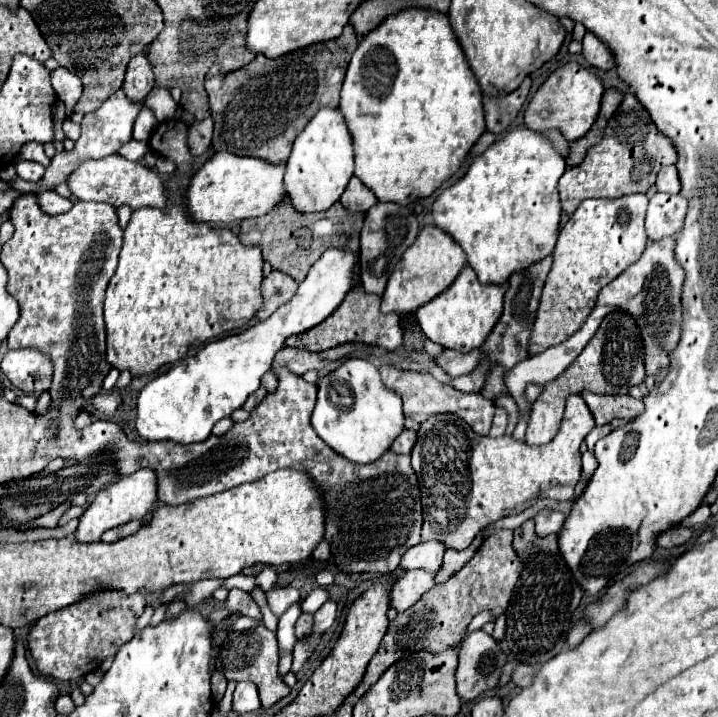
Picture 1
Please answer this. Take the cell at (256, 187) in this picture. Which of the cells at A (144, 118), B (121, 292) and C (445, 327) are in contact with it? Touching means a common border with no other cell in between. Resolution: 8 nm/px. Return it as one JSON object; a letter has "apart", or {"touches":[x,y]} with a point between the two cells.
{"A":"apart","B":{"touches":[191,214]},"C":"apart"}

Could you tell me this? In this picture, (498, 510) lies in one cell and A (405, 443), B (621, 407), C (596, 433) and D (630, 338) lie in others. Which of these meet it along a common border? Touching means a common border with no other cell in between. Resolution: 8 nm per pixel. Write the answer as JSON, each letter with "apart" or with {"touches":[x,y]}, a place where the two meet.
{"A":{"touches":[414,443]},"B":{"touches":[588,408]},"C":{"touches":[589,432]},"D":{"touches":[558,425]}}

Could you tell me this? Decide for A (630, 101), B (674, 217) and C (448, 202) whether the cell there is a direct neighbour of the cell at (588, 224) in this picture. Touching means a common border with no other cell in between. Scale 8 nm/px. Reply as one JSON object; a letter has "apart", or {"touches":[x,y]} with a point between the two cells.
{"A":{"touches":[606,197]},"B":{"touches":[644,221]},"C":{"touches":[556,240]}}

